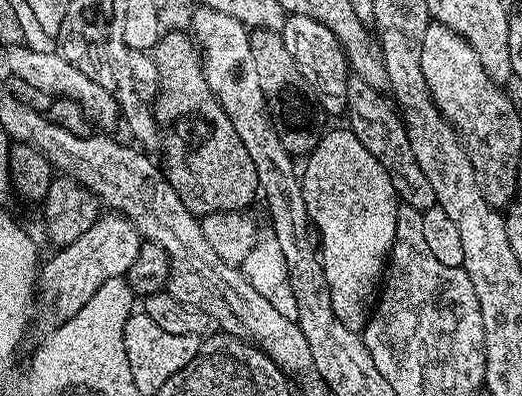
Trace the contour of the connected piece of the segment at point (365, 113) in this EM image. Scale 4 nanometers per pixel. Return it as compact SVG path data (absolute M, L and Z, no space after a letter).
M353 80L349 84L349 96L347 99L348 129L383 164L387 176L391 176L391 184L395 188L398 199L404 205L419 211L427 211L437 205L435 192L431 183L427 181L427 175L423 168L415 160L415 152L411 152L411 140L405 131L405 124L401 121L401 115L395 109L394 103L380 90L373 90L367 84Z

